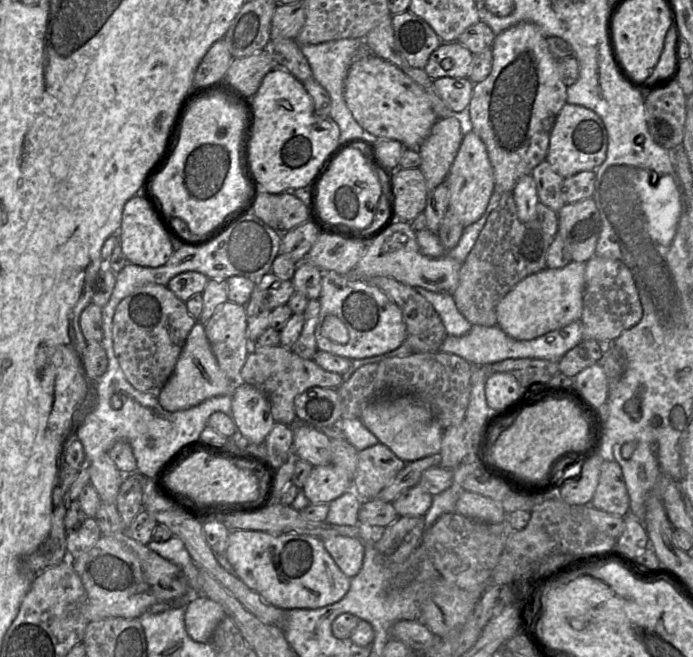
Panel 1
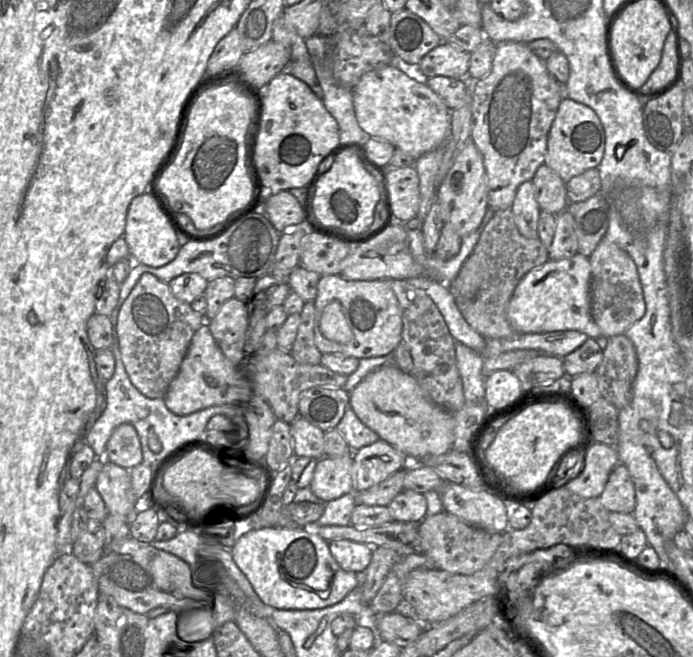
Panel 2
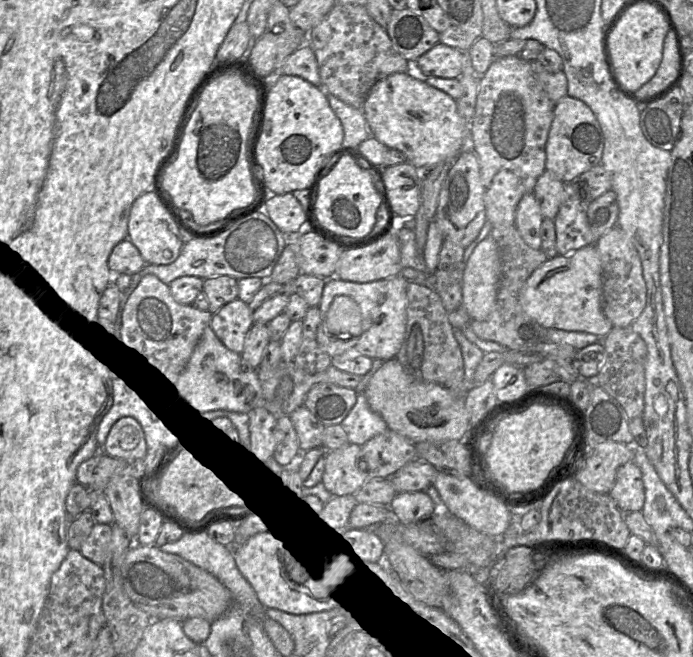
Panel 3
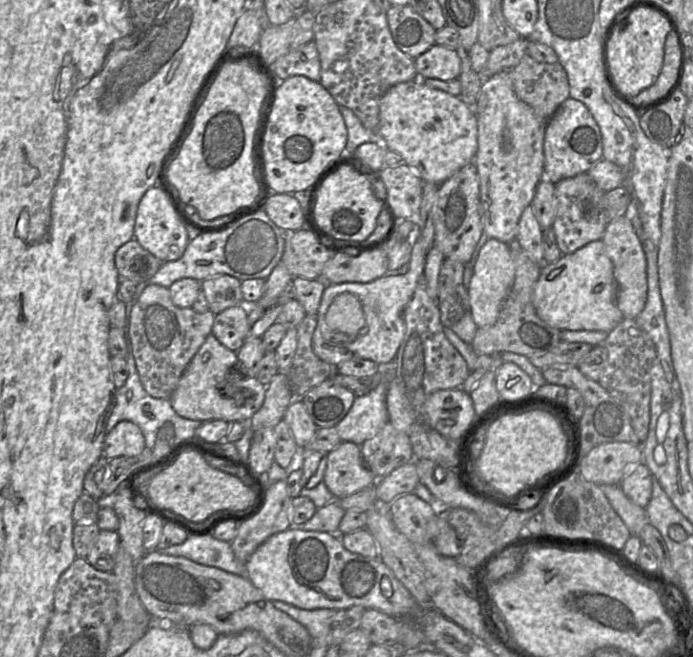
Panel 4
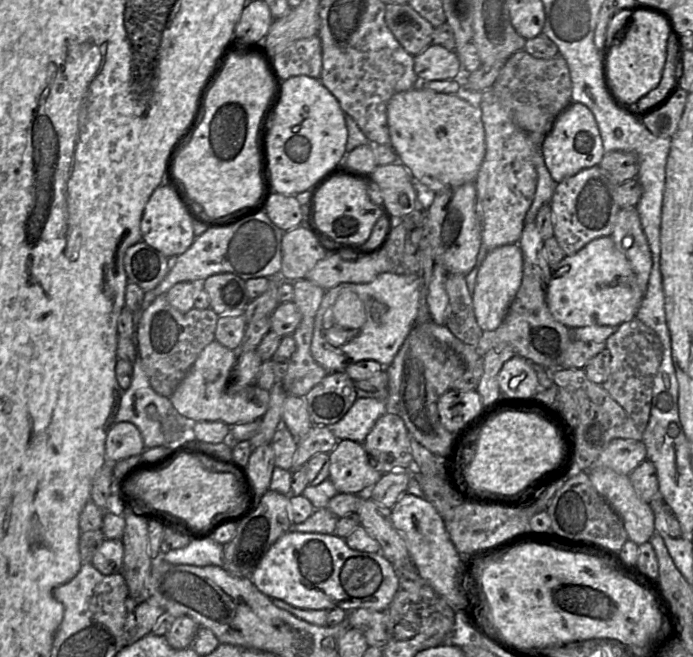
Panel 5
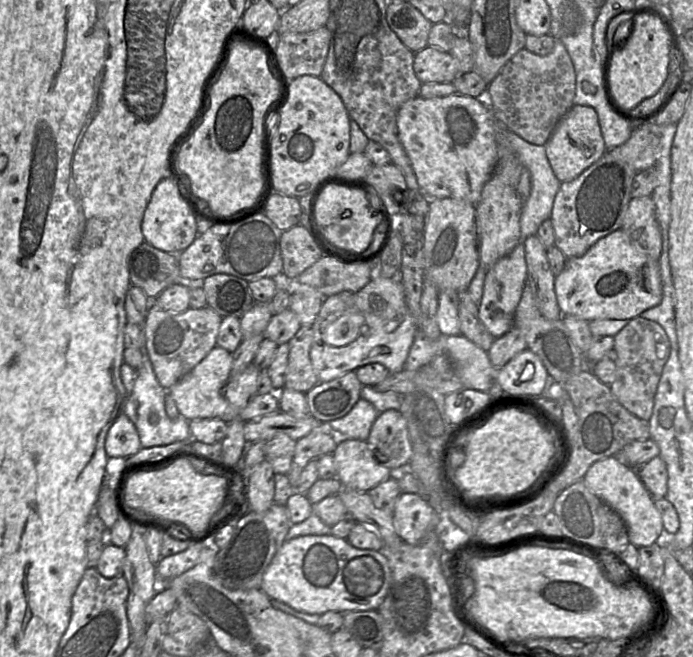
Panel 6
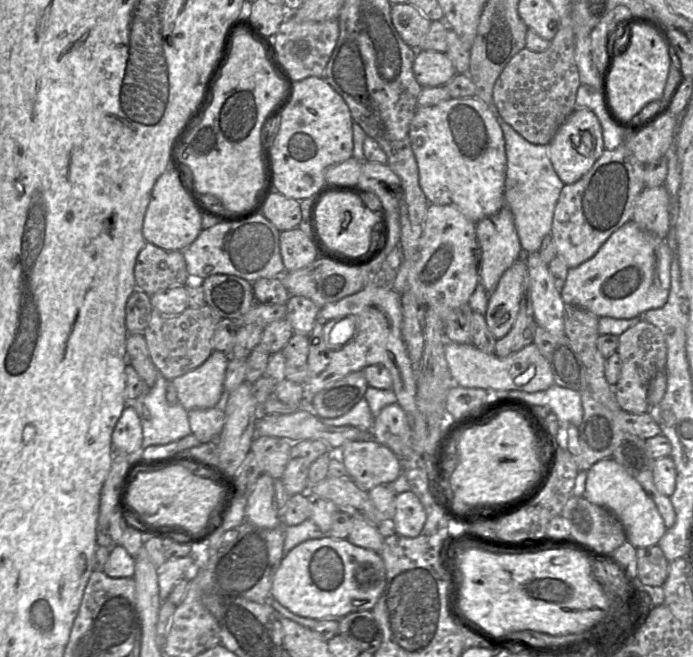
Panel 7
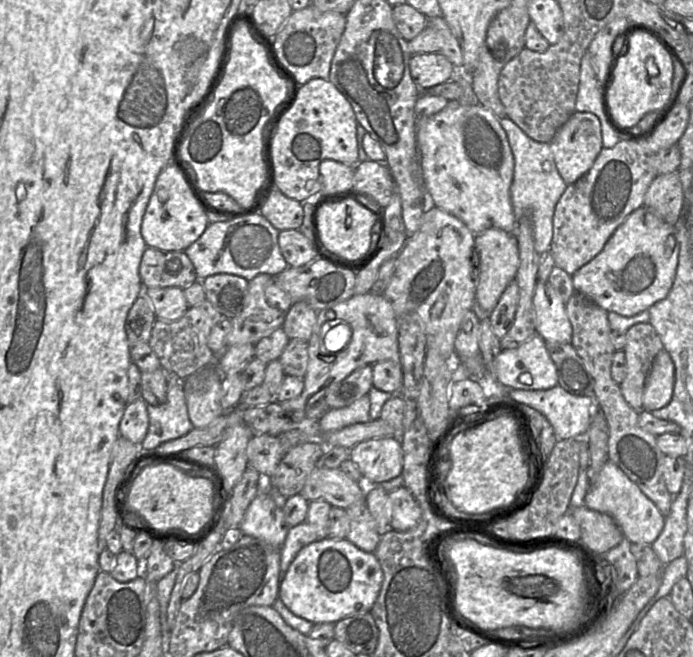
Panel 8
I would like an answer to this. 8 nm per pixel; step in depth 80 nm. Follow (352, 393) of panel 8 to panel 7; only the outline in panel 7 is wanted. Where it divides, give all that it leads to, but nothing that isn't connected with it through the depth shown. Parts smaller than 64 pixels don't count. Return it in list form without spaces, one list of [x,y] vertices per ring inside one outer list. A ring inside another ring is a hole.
[[[363,370],[350,373],[318,392],[311,401],[311,410],[321,419],[340,417],[364,397],[368,387]]]

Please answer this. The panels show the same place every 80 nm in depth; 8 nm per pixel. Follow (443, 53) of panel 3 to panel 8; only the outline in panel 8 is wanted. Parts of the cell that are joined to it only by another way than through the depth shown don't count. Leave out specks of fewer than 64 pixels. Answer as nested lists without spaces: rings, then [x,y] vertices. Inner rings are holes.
[[[440,52],[412,55],[409,63],[411,76],[421,90],[452,80],[454,65]]]

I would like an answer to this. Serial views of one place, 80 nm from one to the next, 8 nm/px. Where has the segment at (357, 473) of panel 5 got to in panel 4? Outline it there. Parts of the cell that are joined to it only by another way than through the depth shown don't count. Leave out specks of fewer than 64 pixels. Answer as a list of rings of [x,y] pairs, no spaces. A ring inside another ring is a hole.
[[[341,442],[327,454],[323,482],[335,499],[341,499],[376,484],[375,475],[364,462],[360,446]]]

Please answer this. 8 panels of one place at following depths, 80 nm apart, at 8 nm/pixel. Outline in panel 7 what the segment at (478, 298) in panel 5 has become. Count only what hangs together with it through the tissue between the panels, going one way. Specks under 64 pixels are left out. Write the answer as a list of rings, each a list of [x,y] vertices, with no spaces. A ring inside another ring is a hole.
[[[521,248],[521,256],[503,273],[488,298],[484,317],[497,340],[504,337],[514,325],[526,286],[527,265]]]

